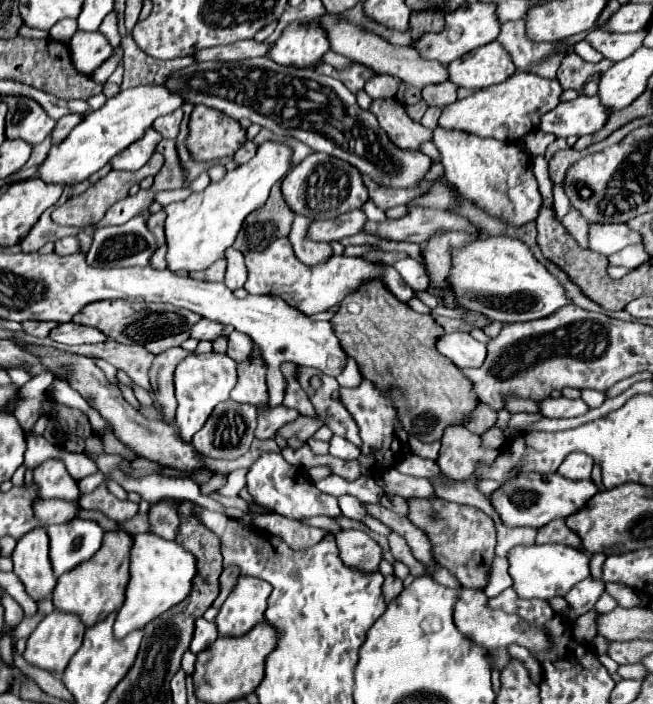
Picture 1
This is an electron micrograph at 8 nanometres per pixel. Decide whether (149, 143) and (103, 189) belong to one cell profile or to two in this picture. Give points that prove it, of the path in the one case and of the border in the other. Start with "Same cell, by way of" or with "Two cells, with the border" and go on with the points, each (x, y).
Two cells, with the border (112, 170), (126, 172), (138, 171), (139, 169), (141, 169), (141, 167), (144, 167), (149, 162), (149, 159), (151, 159), (151, 157), (156, 152)

